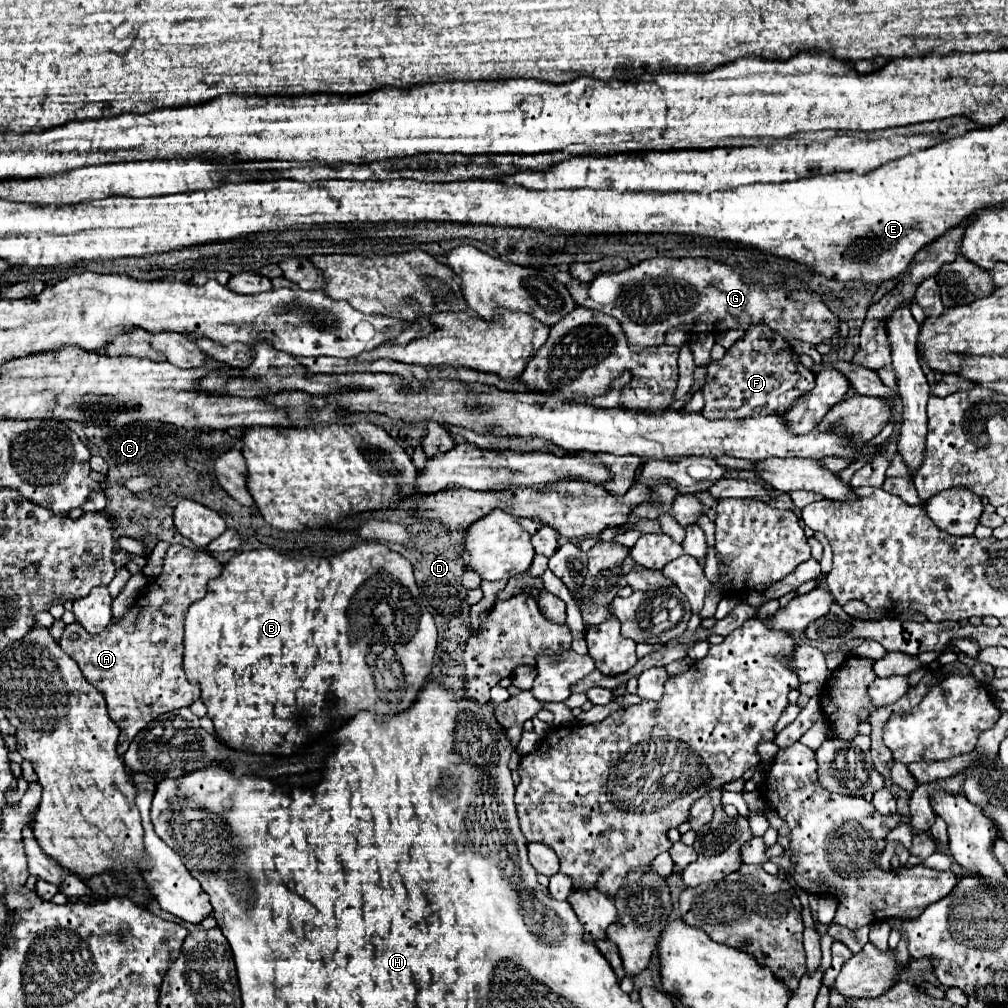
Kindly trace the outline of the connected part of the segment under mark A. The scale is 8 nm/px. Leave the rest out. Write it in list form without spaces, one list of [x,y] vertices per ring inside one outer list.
[[[170,546],[162,572],[120,620],[112,620],[100,634],[86,632],[78,622],[64,628],[60,648],[78,662],[82,674],[106,698],[108,714],[120,728],[118,754],[124,754],[134,736],[160,714],[190,706],[200,698],[200,688],[186,678],[182,666],[184,614],[194,600],[206,594],[210,578],[218,578],[222,564],[202,550]]]

